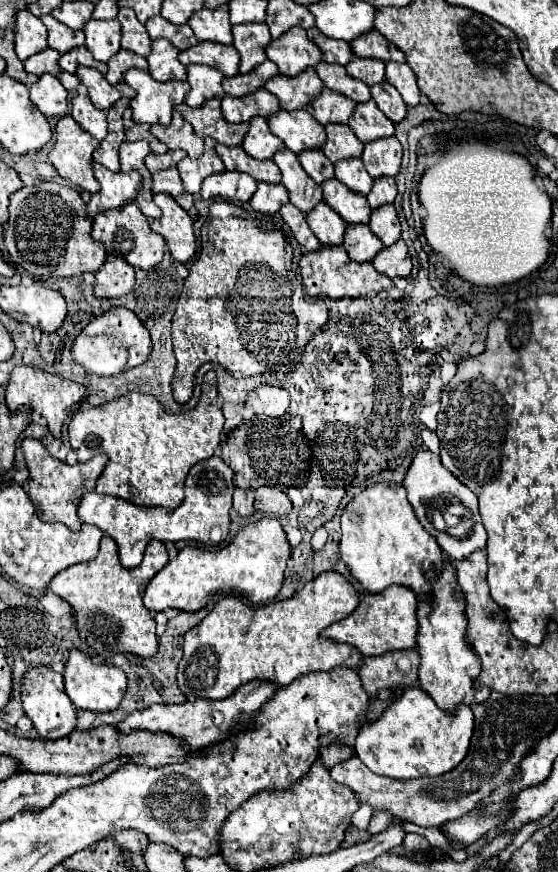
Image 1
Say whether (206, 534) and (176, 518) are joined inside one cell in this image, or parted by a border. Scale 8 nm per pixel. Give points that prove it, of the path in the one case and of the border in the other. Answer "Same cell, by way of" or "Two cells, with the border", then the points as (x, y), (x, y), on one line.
Same cell, by way of (195, 523)

